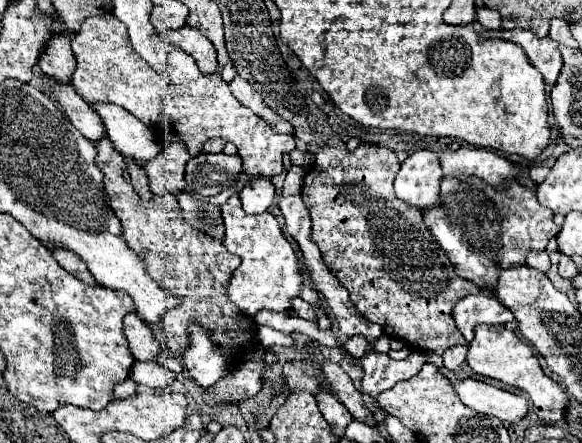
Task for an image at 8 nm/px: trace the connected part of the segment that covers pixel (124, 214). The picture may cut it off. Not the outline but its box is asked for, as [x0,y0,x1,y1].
[96,137,260,367]

